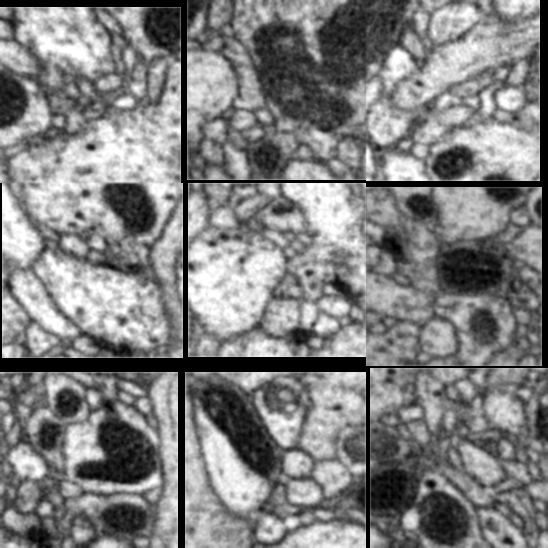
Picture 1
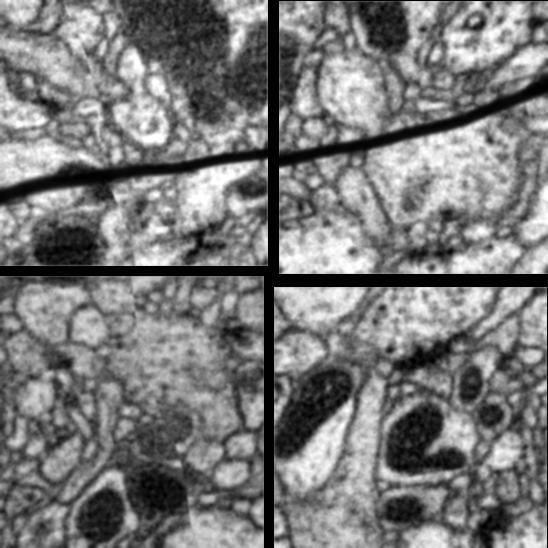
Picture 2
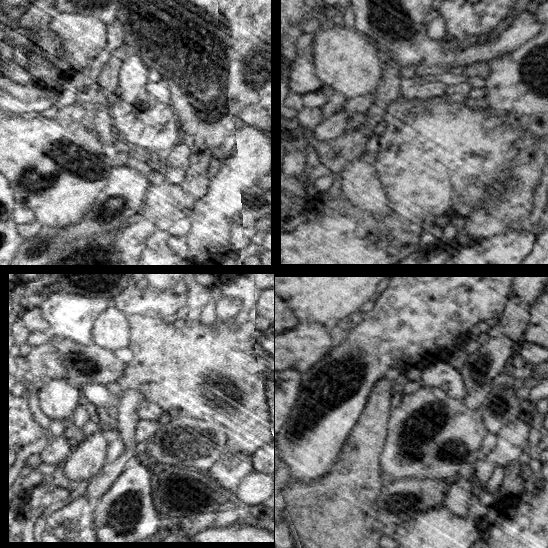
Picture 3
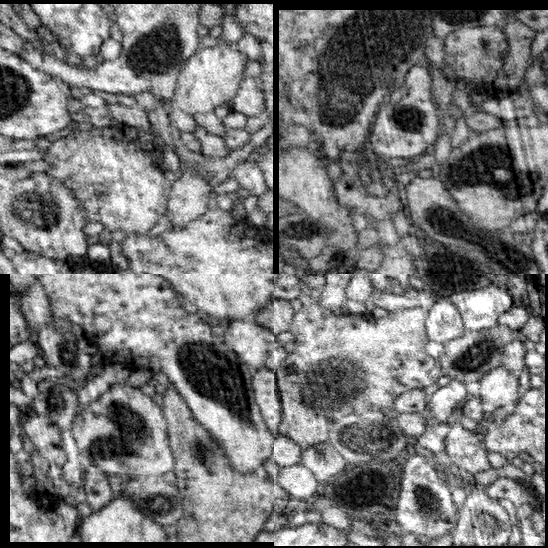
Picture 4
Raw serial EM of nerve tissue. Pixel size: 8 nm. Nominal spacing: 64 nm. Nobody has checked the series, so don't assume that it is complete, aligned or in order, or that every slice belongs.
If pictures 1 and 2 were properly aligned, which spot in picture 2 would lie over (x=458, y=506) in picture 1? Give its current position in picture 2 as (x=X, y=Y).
(x=82, y=506)

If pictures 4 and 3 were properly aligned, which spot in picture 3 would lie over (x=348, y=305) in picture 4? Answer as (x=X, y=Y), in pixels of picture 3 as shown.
(x=206, y=310)

